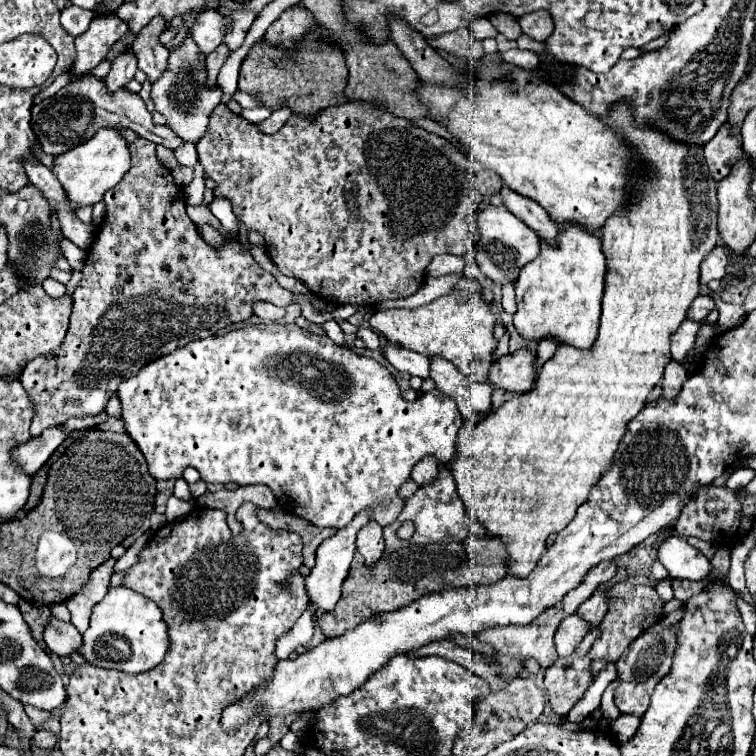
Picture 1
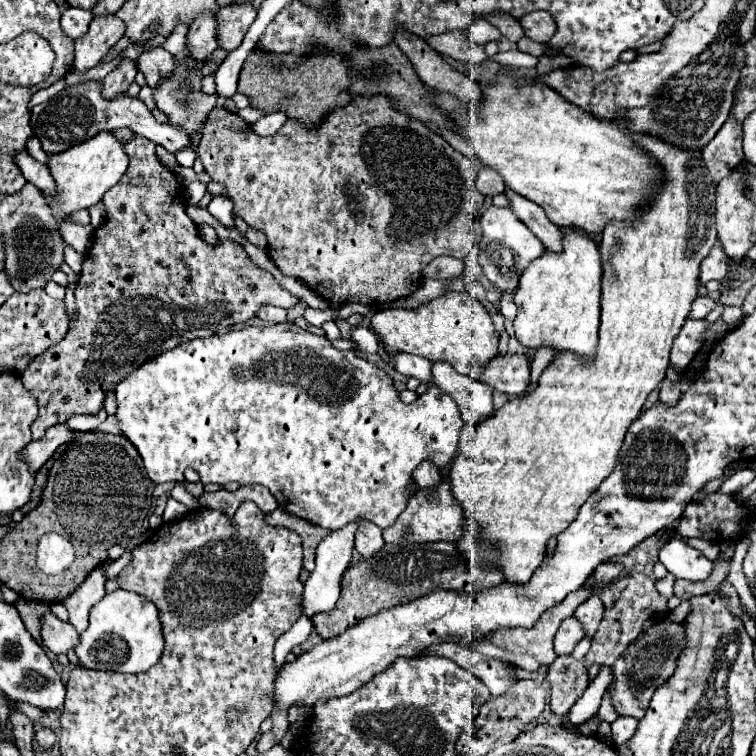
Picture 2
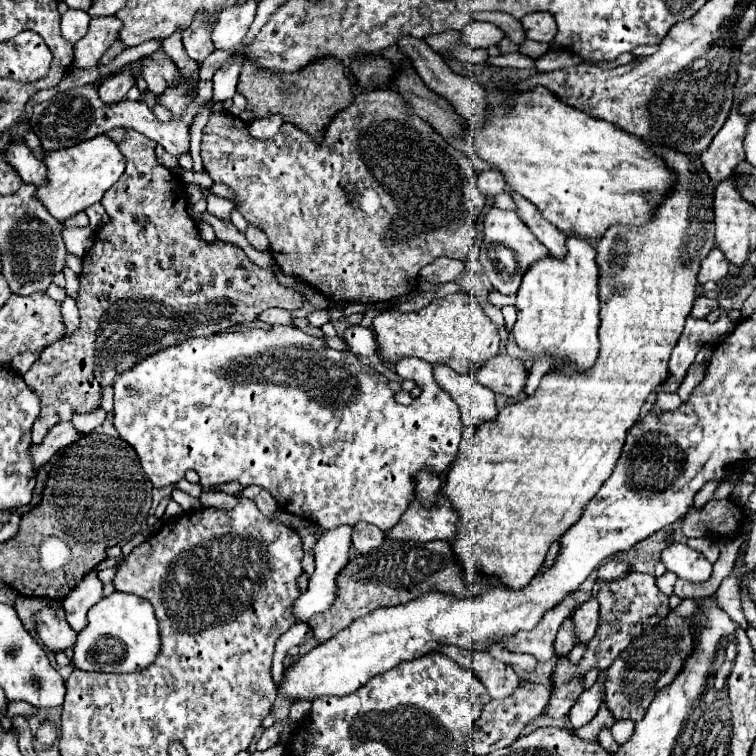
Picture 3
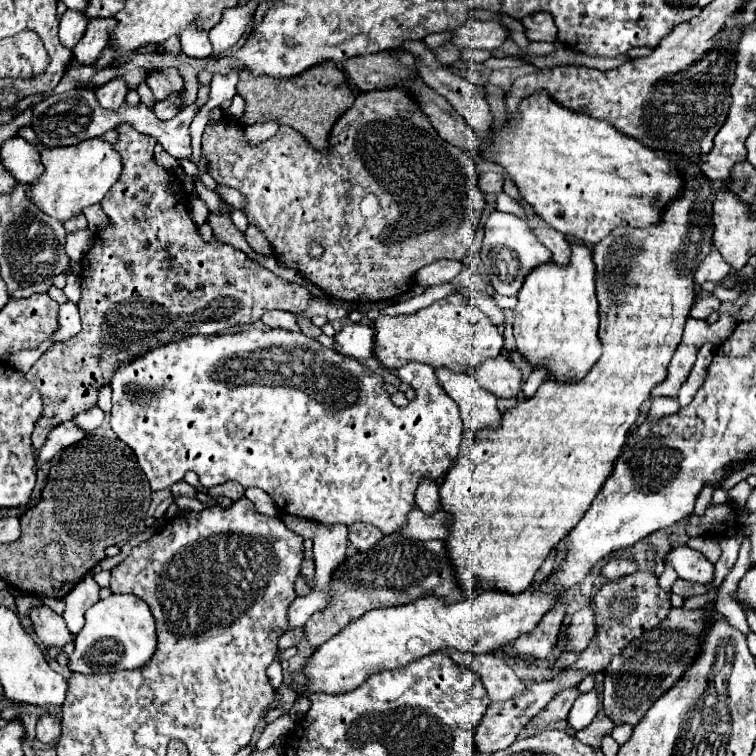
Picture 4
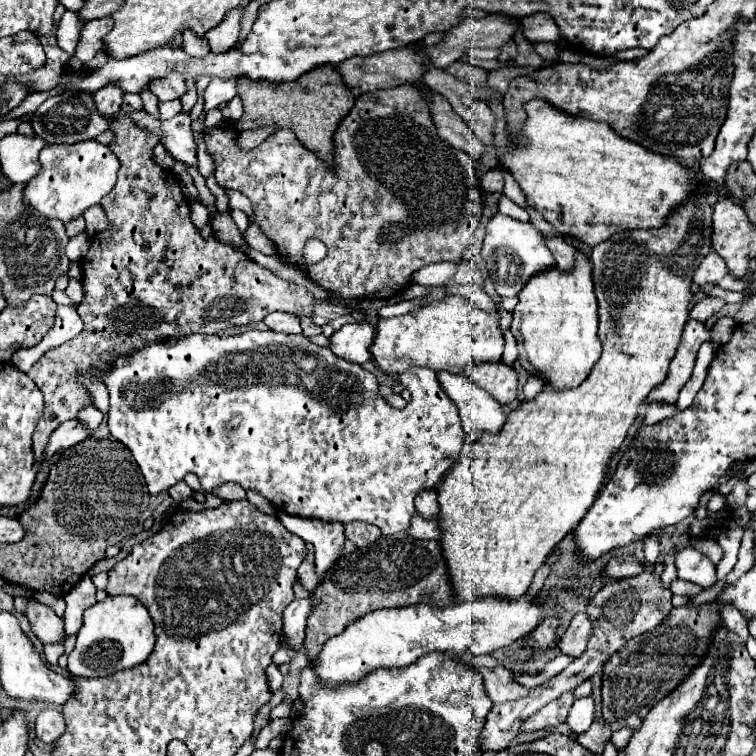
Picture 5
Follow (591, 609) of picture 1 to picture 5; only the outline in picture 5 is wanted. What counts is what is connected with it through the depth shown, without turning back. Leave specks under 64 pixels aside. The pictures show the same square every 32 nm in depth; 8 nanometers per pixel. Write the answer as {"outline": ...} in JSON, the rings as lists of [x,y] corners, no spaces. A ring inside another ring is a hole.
{"outline":[[[578,612],[572,618],[572,622],[570,622],[566,634],[562,636],[562,640],[558,642],[558,646],[564,654],[578,658],[584,652],[590,634],[592,634],[592,624],[588,620],[588,612]]]}

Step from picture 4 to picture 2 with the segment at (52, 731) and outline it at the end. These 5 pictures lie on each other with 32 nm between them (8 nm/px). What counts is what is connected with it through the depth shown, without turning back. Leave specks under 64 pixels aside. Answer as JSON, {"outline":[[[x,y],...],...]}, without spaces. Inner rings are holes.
{"outline":[[[42,728],[42,730],[36,732],[34,740],[36,740],[42,748],[52,748],[54,742],[56,742],[56,734],[54,734],[50,728]]]}

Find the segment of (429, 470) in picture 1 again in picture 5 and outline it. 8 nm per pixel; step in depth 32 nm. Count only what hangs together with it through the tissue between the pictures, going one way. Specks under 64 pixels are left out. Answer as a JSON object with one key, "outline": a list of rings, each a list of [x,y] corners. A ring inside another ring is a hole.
{"outline":[[[426,488],[420,492],[420,496],[416,496],[416,512],[420,512],[424,518],[434,518],[440,512],[436,488]]]}

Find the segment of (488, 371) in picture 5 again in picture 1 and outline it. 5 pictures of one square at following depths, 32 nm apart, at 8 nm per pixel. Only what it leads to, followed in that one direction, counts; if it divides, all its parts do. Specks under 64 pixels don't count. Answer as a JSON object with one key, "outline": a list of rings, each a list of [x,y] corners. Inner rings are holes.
{"outline":[[[518,350],[492,362],[488,382],[510,392],[524,394],[536,384],[536,352]]]}

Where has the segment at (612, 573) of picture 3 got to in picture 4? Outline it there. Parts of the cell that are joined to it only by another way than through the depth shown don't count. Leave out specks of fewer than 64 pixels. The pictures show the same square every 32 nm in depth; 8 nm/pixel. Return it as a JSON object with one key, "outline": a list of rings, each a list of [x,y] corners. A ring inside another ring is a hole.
{"outline":[[[612,558],[600,572],[602,578],[606,580],[616,580],[616,578],[622,578],[622,576],[628,576],[636,572],[636,564],[630,562],[630,560],[624,560],[624,558]]]}

